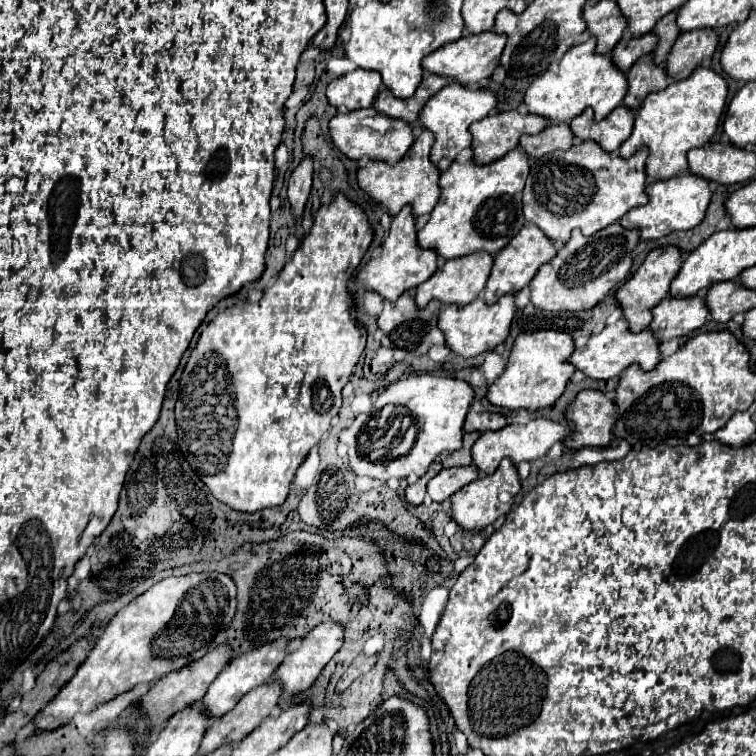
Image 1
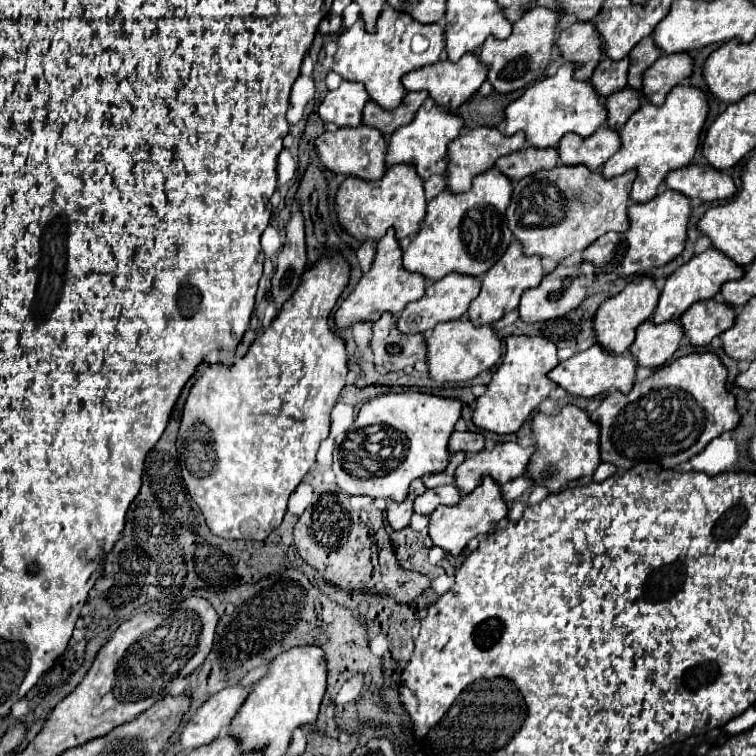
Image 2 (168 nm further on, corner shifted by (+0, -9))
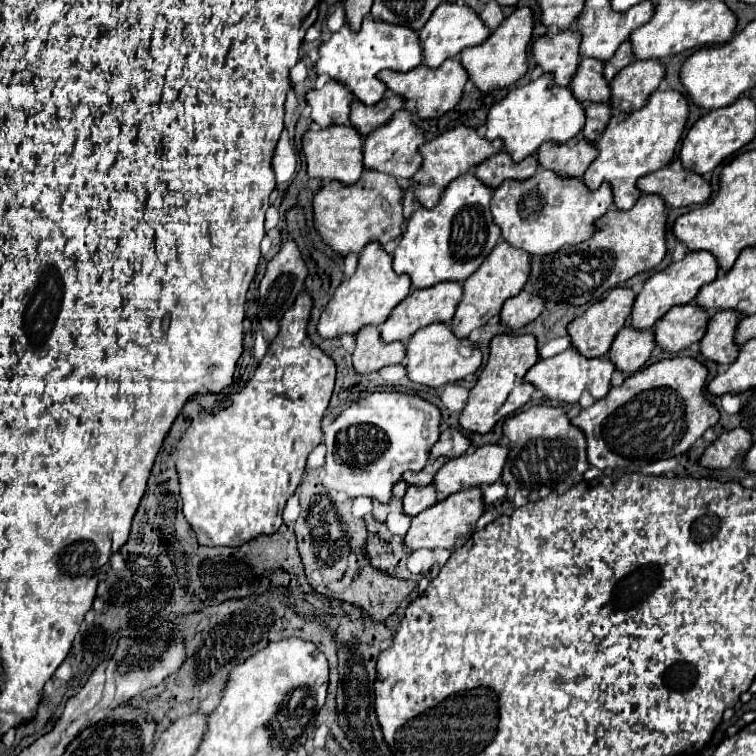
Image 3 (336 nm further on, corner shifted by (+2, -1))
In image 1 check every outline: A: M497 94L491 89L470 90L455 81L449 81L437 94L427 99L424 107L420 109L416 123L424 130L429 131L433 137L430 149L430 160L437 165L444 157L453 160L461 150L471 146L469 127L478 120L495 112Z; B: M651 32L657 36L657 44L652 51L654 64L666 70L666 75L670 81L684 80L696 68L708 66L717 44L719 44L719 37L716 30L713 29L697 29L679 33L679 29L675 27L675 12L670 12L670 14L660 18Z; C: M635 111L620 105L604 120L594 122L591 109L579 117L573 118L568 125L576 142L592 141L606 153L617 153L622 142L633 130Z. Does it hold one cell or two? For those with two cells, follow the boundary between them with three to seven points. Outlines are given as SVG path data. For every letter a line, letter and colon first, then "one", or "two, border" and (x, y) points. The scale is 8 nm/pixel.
A: one
B: two, border (680, 33), (673, 41), (669, 52), (664, 58), (663, 66)
C: one

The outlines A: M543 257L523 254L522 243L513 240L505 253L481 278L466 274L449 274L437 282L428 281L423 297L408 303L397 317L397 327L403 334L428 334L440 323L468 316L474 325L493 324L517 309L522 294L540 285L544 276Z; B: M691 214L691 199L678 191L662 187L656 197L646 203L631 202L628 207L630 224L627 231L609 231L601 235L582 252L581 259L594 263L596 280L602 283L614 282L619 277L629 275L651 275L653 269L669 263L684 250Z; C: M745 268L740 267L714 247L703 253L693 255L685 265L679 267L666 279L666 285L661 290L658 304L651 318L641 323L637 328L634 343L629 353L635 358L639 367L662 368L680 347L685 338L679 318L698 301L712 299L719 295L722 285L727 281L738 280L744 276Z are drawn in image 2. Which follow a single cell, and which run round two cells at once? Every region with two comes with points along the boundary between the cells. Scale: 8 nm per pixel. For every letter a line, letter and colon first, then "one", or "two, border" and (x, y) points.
A: two, border (481, 278), (480, 289), (469, 303), (466, 311), (467, 315)
B: one
C: two, border (651, 317), (655, 322), (678, 320)

